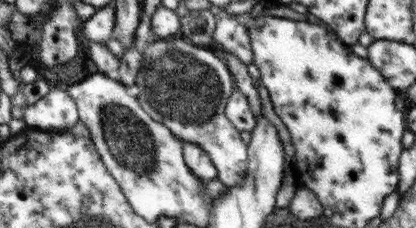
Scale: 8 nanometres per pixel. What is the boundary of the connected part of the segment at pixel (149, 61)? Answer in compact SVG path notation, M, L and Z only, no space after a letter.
M182 34L151 40L144 49L136 83L128 89L140 99L141 107L158 123L170 127L183 144L201 145L217 167L217 179L226 187L244 181L249 171L248 145L225 115L226 102L234 91L234 79L215 52L192 44Z

